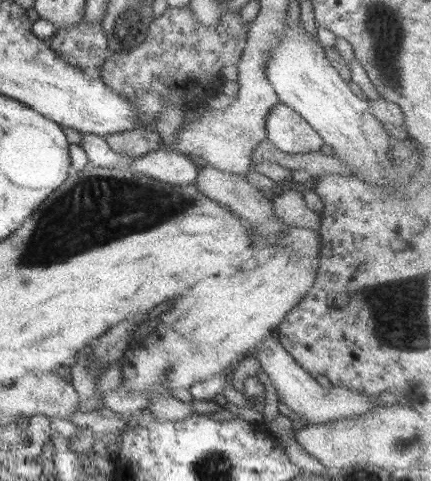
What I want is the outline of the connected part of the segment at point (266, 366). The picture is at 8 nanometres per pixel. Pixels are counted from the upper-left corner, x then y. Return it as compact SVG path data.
M275 334L260 340L253 351L264 373L268 374L278 395L280 395L280 401L288 405L298 415L306 417L308 421L304 420L304 423L307 425L321 424L342 418L362 417L372 413L373 410L370 409L371 404L369 403L370 397L352 391L343 385L333 384L330 390L320 386L316 378L295 362L295 359L286 351Z

